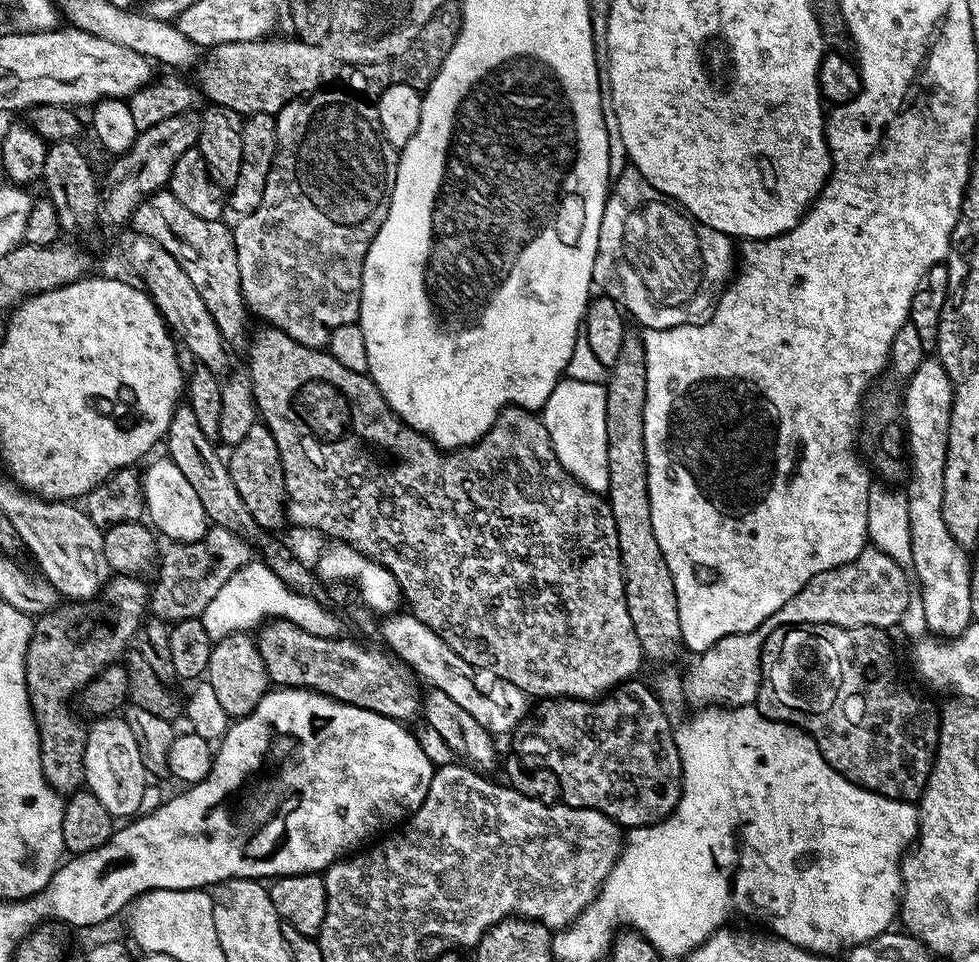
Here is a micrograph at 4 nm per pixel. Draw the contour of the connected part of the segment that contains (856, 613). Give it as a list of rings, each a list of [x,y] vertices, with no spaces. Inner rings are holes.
[[[866,546],[854,562],[826,570],[810,582],[782,610],[770,614],[753,632],[730,634],[706,651],[695,657],[696,665],[688,672],[688,680],[683,681],[682,692],[689,696],[696,706],[748,706],[760,693],[762,657],[768,636],[778,628],[807,626],[810,624],[833,624],[834,626],[874,626],[885,630],[895,629],[904,616],[910,599],[908,593],[910,576],[905,565],[894,562],[882,550]]]

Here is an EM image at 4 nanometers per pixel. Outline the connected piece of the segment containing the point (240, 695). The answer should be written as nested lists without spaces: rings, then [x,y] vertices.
[[[235,632],[213,643],[205,677],[232,720],[252,713],[272,684],[255,637],[248,632]]]

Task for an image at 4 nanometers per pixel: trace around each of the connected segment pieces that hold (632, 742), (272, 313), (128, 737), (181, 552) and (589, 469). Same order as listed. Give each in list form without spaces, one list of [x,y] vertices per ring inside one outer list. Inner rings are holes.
[[[640,678],[625,680],[595,702],[548,698],[541,704],[544,705],[536,716],[536,732],[526,733],[517,742],[514,752],[521,758],[537,756],[540,759],[537,761],[558,777],[563,803],[575,808],[598,810],[628,830],[644,824],[657,824],[676,809],[680,800],[682,762],[674,724],[668,721],[659,695],[653,689],[651,692]]]
[[[321,90],[311,93],[299,100],[292,100],[276,117],[276,153],[270,166],[270,174],[266,178],[266,190],[262,194],[262,202],[258,202],[258,210],[248,216],[239,217],[232,228],[234,246],[238,254],[238,270],[242,282],[244,302],[253,317],[261,316],[265,325],[282,330],[294,338],[294,342],[302,342],[302,346],[323,349],[331,334],[340,326],[355,324],[360,319],[360,295],[362,294],[362,274],[364,259],[382,226],[386,222],[386,214],[390,206],[392,191],[396,185],[396,165],[398,163],[397,149],[384,136],[380,128],[380,119],[375,107],[367,99],[355,95],[343,96],[340,92]]]
[[[116,714],[97,717],[89,725],[84,751],[84,784],[87,791],[92,792],[115,819],[124,820],[135,817],[141,811],[146,778],[148,771],[129,724]]]
[[[215,526],[209,527],[200,540],[189,544],[173,543],[172,549],[158,560],[156,585],[153,583],[150,588],[151,615],[169,622],[199,617],[206,606],[210,606],[214,594],[218,594],[218,590],[230,582],[232,575],[253,559],[254,548],[248,544],[251,543],[245,537]]]
[[[561,378],[550,398],[544,403],[542,419],[550,434],[558,462],[576,480],[584,491],[604,494],[608,490],[608,463],[606,462],[606,394],[604,384],[574,382]]]

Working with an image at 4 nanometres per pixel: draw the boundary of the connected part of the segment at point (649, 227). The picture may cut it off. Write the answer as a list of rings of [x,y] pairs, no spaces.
[[[626,167],[622,170],[622,174],[615,177],[611,181],[608,190],[608,201],[604,203],[602,210],[602,226],[598,226],[598,250],[594,254],[594,270],[592,271],[593,285],[603,295],[609,296],[629,317],[632,316],[637,325],[641,329],[653,328],[656,332],[667,333],[669,330],[682,326],[683,324],[701,324],[712,317],[712,312],[716,309],[716,301],[723,294],[725,288],[728,287],[734,275],[734,240],[733,237],[722,234],[718,230],[714,230],[710,226],[700,224],[694,220],[690,213],[681,208],[674,200],[669,200],[663,196],[654,186],[650,186],[650,182],[646,182],[646,178],[634,167]]]

